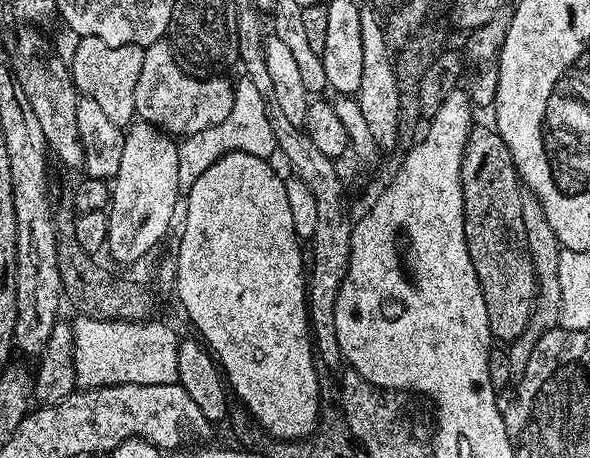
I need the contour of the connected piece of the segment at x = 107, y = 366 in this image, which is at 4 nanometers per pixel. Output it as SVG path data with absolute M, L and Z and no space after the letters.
M74 317L75 383L80 389L114 384L174 384L179 379L179 334L163 322Z

